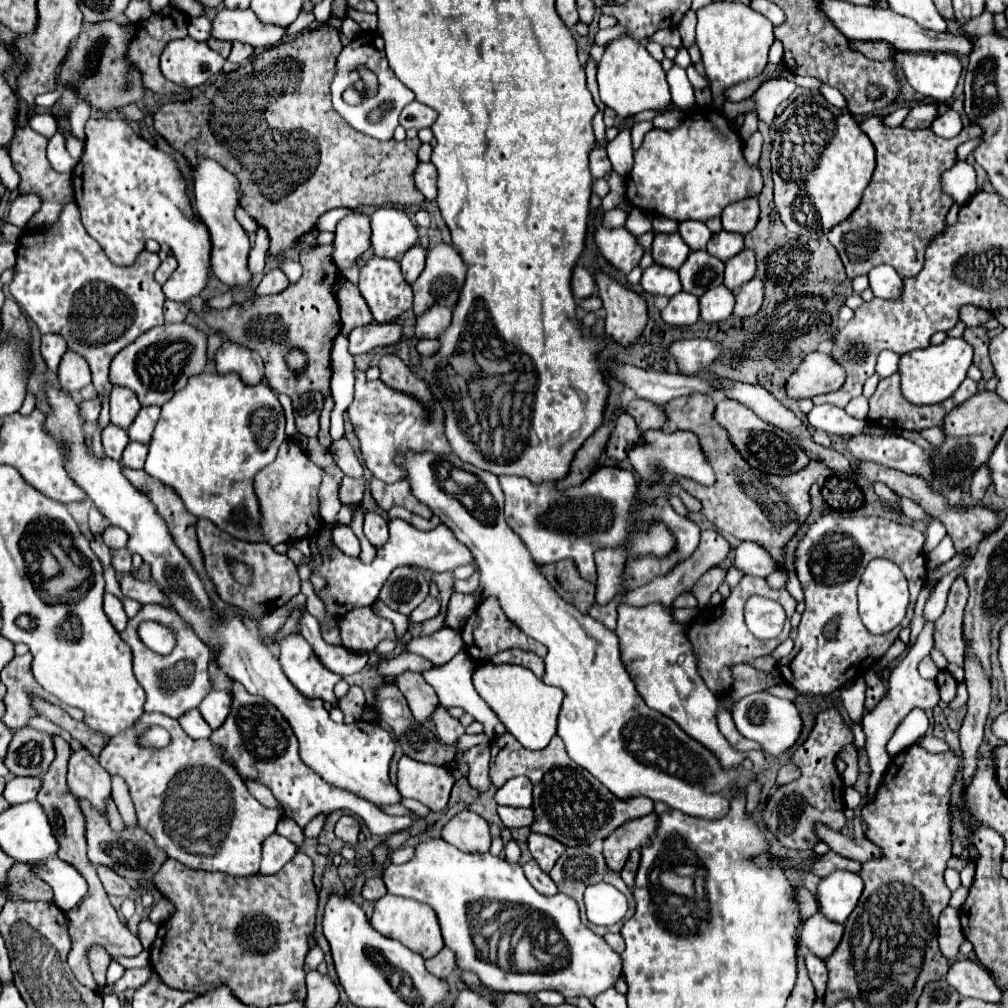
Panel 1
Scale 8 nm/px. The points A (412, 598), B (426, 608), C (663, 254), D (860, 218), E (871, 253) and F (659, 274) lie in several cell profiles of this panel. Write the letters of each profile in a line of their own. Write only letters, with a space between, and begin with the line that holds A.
A
B
C
D E
F

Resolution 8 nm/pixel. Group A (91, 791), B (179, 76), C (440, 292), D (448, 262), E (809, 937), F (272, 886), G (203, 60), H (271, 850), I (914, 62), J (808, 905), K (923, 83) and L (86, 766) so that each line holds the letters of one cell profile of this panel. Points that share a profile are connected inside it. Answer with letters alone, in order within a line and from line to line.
A L
B G
C D
E
F
H
I K
J

